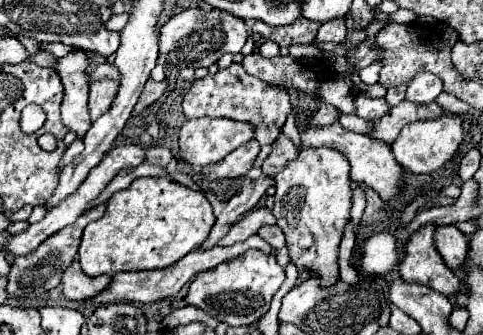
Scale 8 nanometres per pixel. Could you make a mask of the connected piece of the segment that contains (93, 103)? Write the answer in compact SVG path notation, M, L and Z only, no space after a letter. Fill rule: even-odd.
M102 79L102 81L94 81L90 85L90 99L88 99L88 109L90 109L90 117L92 121L96 121L100 115L108 113L116 93L118 93L120 83L112 81L112 79Z

